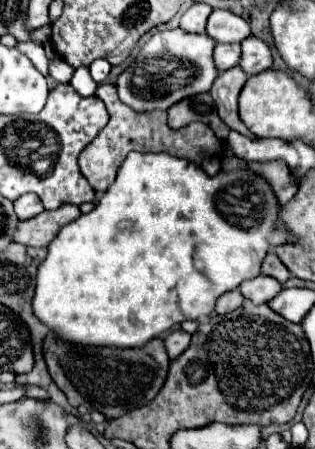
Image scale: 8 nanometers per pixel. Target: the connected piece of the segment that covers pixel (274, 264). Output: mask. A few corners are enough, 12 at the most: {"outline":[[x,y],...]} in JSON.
{"outline":[[274,252],[264,258],[262,272],[280,282],[292,278]]}

